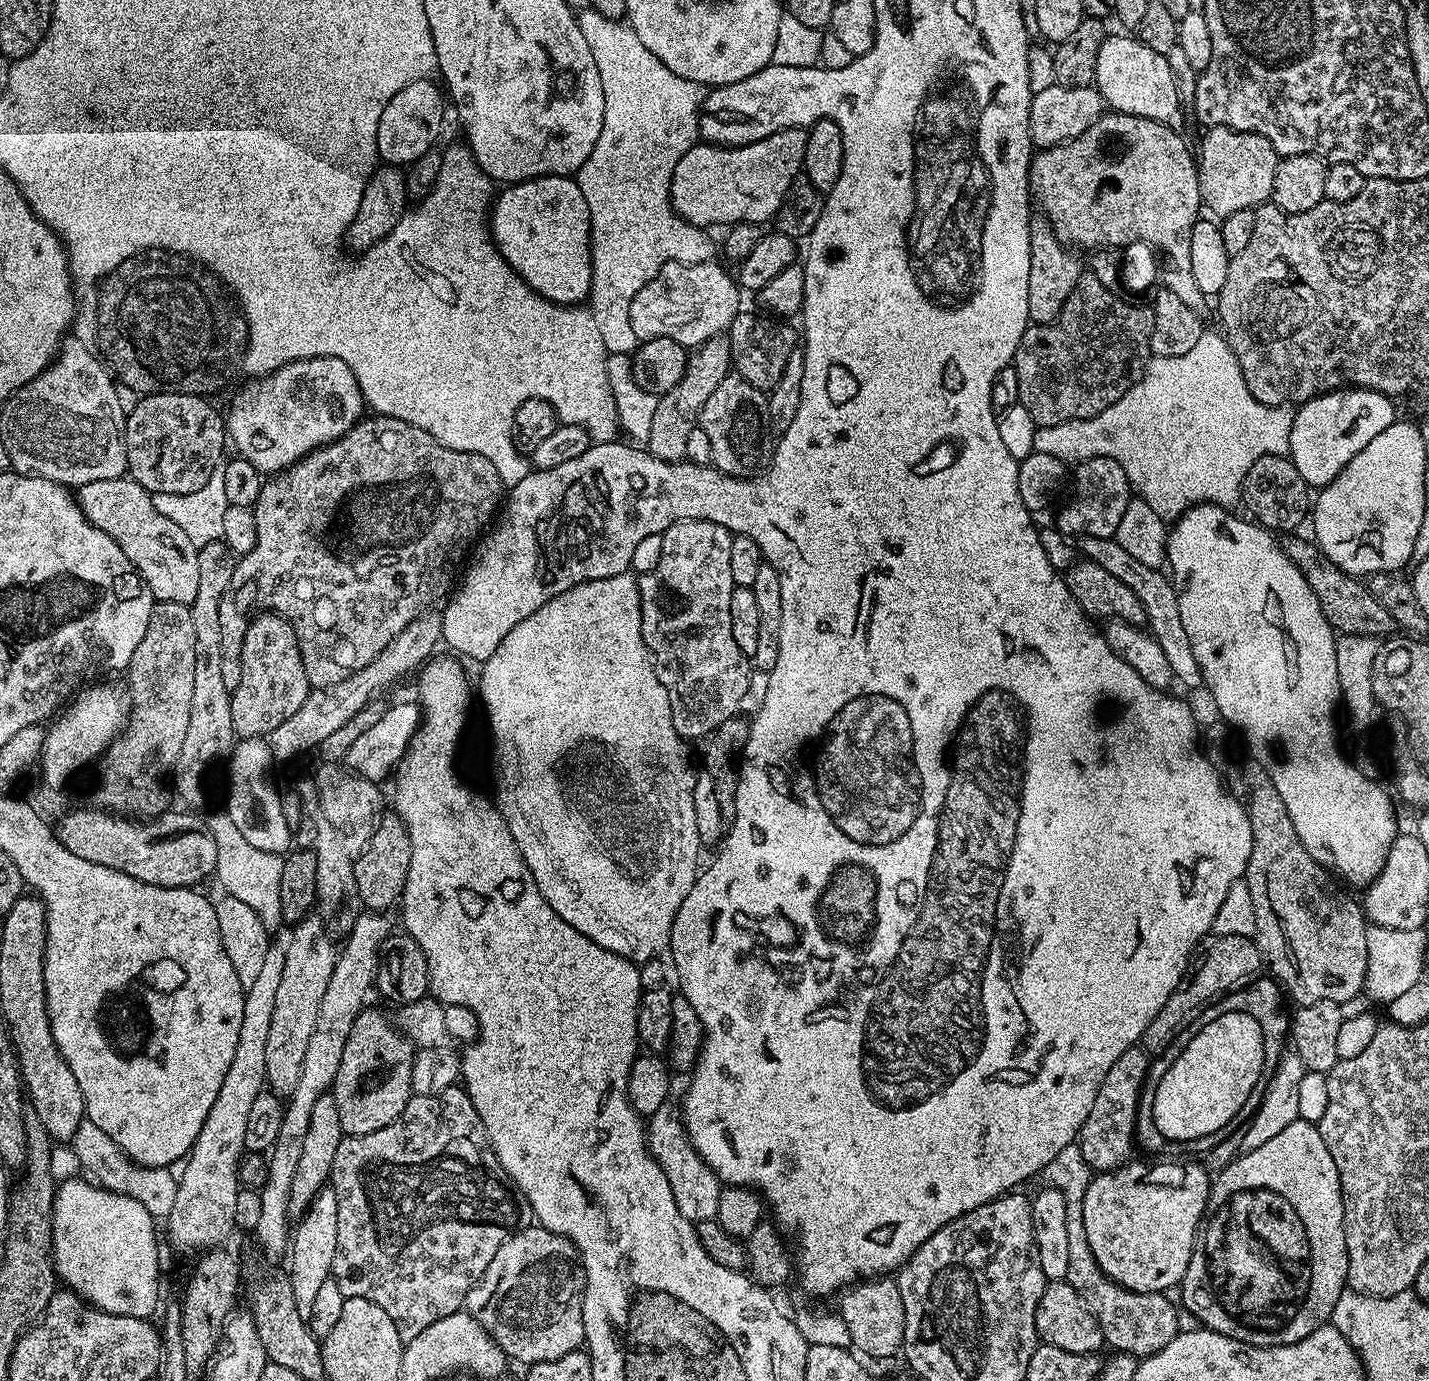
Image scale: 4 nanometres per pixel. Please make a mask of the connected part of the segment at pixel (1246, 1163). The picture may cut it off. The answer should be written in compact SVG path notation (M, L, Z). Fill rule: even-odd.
M1301 1119L1290 1122L1286 1130L1281 1130L1276 1137L1270 1138L1270 1142L1258 1146L1258 1150L1240 1152L1237 1157L1237 1160L1230 1161L1217 1176L1215 1173L1211 1181L1210 1204L1212 1209L1203 1225L1200 1243L1197 1243L1196 1249L1192 1251L1190 1266L1186 1266L1184 1279L1178 1285L1178 1293L1180 1292L1181 1298L1184 1299L1185 1306L1200 1319L1197 1321L1212 1332L1226 1334L1235 1340L1267 1348L1302 1342L1306 1334L1314 1334L1314 1330L1318 1330L1323 1324L1331 1321L1334 1302L1338 1302L1348 1282L1344 1191L1342 1182L1338 1178L1338 1166L1334 1166L1334 1158L1330 1158L1330 1150L1326 1150L1326 1142L1322 1138L1319 1127Z

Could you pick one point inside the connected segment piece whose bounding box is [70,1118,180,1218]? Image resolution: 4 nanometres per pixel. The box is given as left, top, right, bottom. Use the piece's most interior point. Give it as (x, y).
(107, 1164)

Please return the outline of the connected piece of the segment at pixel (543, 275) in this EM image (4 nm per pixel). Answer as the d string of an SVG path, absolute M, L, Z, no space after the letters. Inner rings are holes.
M541 176L534 180L521 180L518 184L507 185L503 191L501 196L499 193L495 197L490 208L490 239L500 251L500 257L545 300L569 306L576 306L587 301L592 290L592 223L590 222L590 210L586 206L586 198L582 198L582 190L576 185L575 179L572 176Z

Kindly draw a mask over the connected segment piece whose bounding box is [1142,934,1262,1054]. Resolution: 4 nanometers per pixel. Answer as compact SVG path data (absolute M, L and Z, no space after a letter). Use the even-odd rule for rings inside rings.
M1209 934L1196 946L1188 970L1178 982L1174 994L1166 998L1166 1006L1154 1014L1154 1022L1145 1030L1142 1037L1142 1047L1145 1052L1155 1054L1164 1052L1176 1040L1176 1035L1183 1030L1191 1018L1192 1012L1200 1008L1207 1000L1215 996L1223 997L1225 994L1235 992L1237 988L1244 987L1257 975L1262 968L1260 949L1256 947L1255 939L1247 936L1217 936Z

